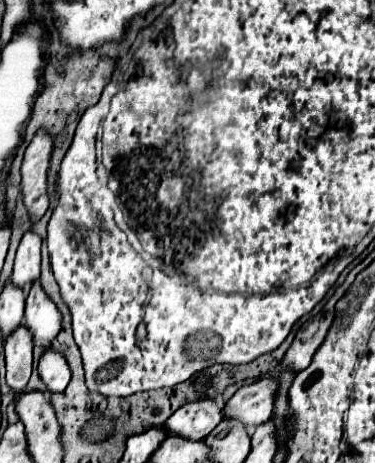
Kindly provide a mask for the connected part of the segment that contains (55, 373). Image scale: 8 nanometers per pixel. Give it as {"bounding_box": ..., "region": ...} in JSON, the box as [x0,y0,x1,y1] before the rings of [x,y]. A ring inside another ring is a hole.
{"bounding_box":[39,348,71,392],"region":[[[47,348],[39,360],[39,374],[51,392],[63,392],[71,380],[71,370],[61,352]]]}

